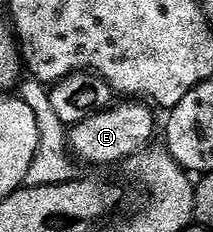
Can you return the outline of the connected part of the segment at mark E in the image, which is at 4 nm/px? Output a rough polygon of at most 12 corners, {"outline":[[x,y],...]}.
{"outline":[[121,99],[67,133],[85,165],[128,162],[157,121],[140,99]]}

